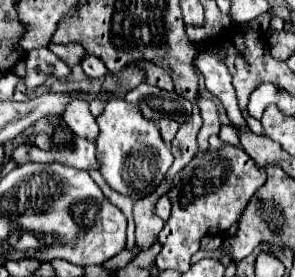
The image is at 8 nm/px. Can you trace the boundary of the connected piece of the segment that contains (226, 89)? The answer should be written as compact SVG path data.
M207 51L207 53L201 53L201 55L199 55L197 67L199 67L199 73L201 73L203 79L205 79L207 89L223 103L229 121L237 127L237 131L241 131L241 133L247 131L249 127L247 127L247 123L245 123L243 113L241 113L239 107L237 107L235 89L233 89L231 75L229 75L225 63L223 63L217 55L213 55L211 51Z

